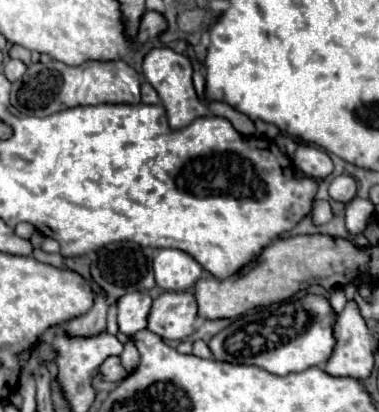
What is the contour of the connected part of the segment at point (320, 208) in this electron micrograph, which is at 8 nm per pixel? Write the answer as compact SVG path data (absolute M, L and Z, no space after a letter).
M315 201L315 205L313 205L313 221L315 223L329 223L333 219L333 211L331 211L331 207L329 207L329 203L327 201Z

